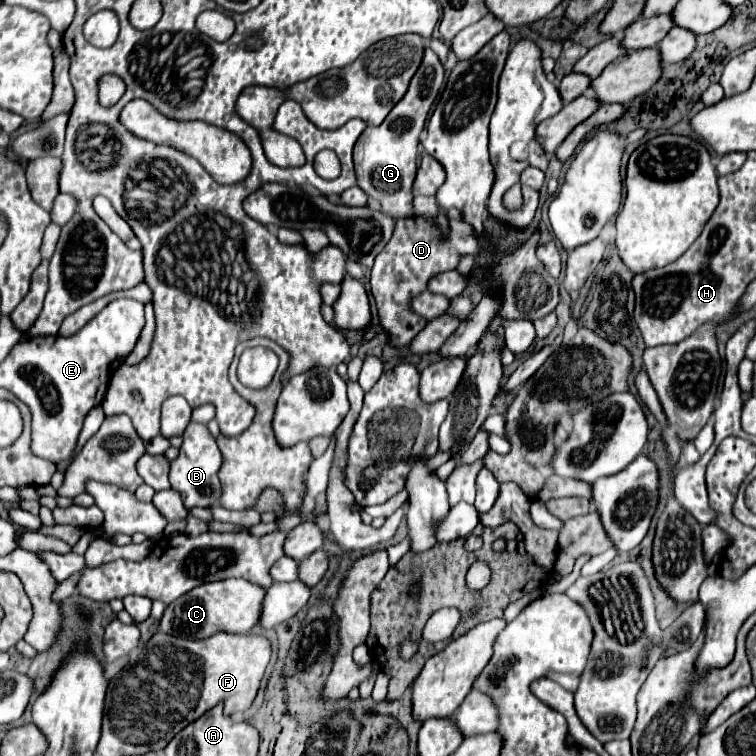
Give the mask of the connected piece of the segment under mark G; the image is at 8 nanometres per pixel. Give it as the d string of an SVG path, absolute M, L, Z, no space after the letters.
M424 41L424 57L418 73L412 77L406 95L396 103L388 117L378 127L366 127L354 145L354 167L358 187L372 199L380 201L382 209L394 219L412 215L412 183L416 179L416 157L418 157L418 135L424 129L428 111L438 95L444 79L444 67L438 55Z

